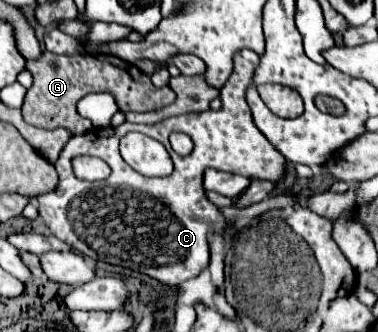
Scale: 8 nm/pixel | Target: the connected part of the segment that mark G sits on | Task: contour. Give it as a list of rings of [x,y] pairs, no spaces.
[[[41,52],[39,58],[27,60],[25,66],[33,74],[33,86],[27,90],[23,102],[23,116],[31,126],[39,128],[67,128],[73,134],[83,134],[93,129],[91,121],[77,112],[77,102],[91,92],[109,92],[113,94],[119,110],[129,112],[147,112],[167,106],[175,100],[175,92],[169,86],[155,88],[151,78],[133,64],[125,64],[119,58],[105,54],[75,54],[61,56],[53,52]]]

